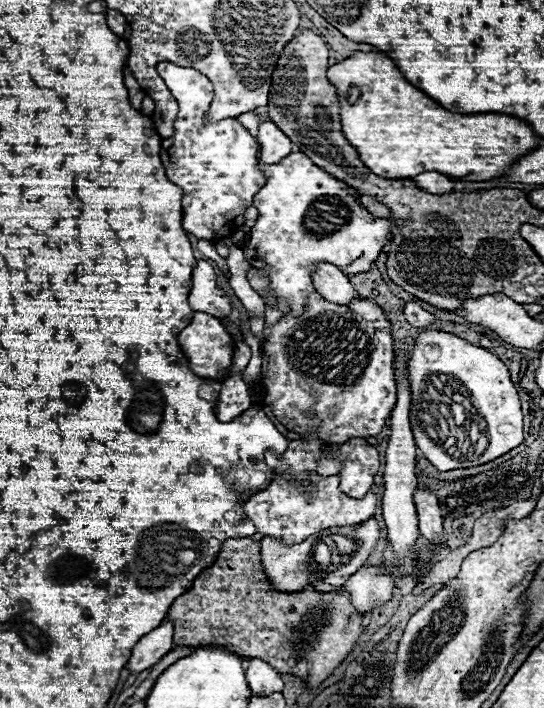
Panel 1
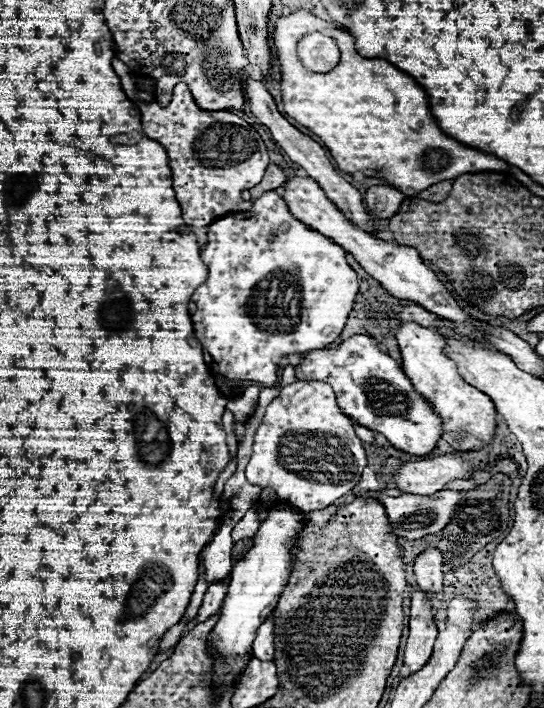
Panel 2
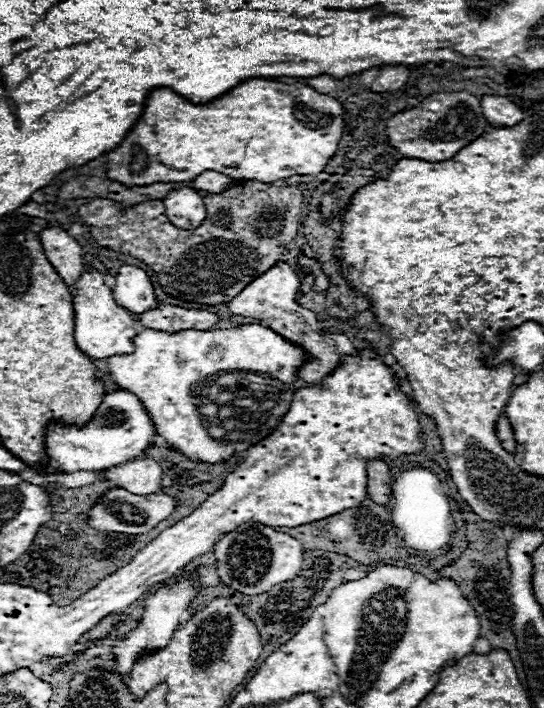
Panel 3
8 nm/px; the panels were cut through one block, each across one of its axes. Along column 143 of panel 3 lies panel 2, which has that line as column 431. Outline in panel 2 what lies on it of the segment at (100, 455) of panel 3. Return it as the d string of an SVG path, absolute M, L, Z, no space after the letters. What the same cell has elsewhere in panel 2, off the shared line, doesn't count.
M356 334L328 352L308 352L300 366L296 366L298 380L328 382L338 398L338 406L360 426L384 434L394 448L414 456L430 454L442 438L442 418L434 412L432 404L420 396L402 372L394 358L378 350L378 342L366 334Z

